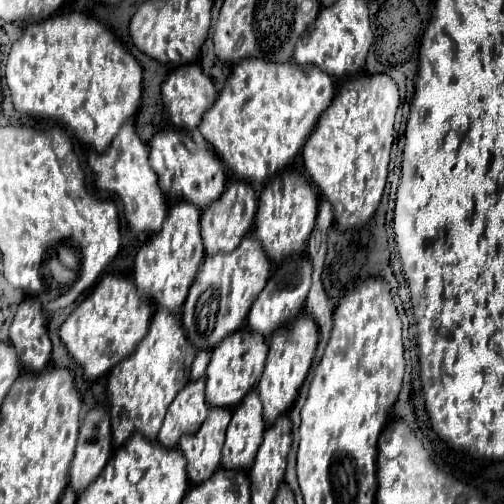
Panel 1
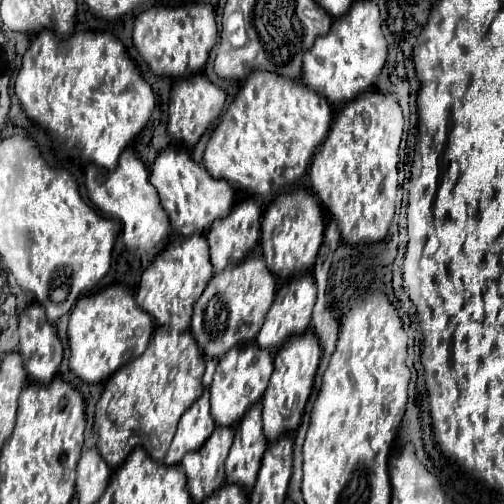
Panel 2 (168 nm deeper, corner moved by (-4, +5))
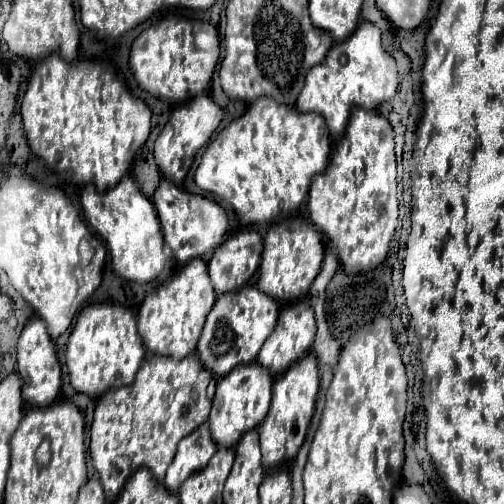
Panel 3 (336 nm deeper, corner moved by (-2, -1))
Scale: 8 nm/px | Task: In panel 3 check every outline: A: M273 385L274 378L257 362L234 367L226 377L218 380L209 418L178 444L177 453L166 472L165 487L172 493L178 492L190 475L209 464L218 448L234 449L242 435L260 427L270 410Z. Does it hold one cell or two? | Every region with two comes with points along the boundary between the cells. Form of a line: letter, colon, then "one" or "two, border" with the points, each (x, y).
A: two, border (207, 422), (208, 432), (218, 447)

